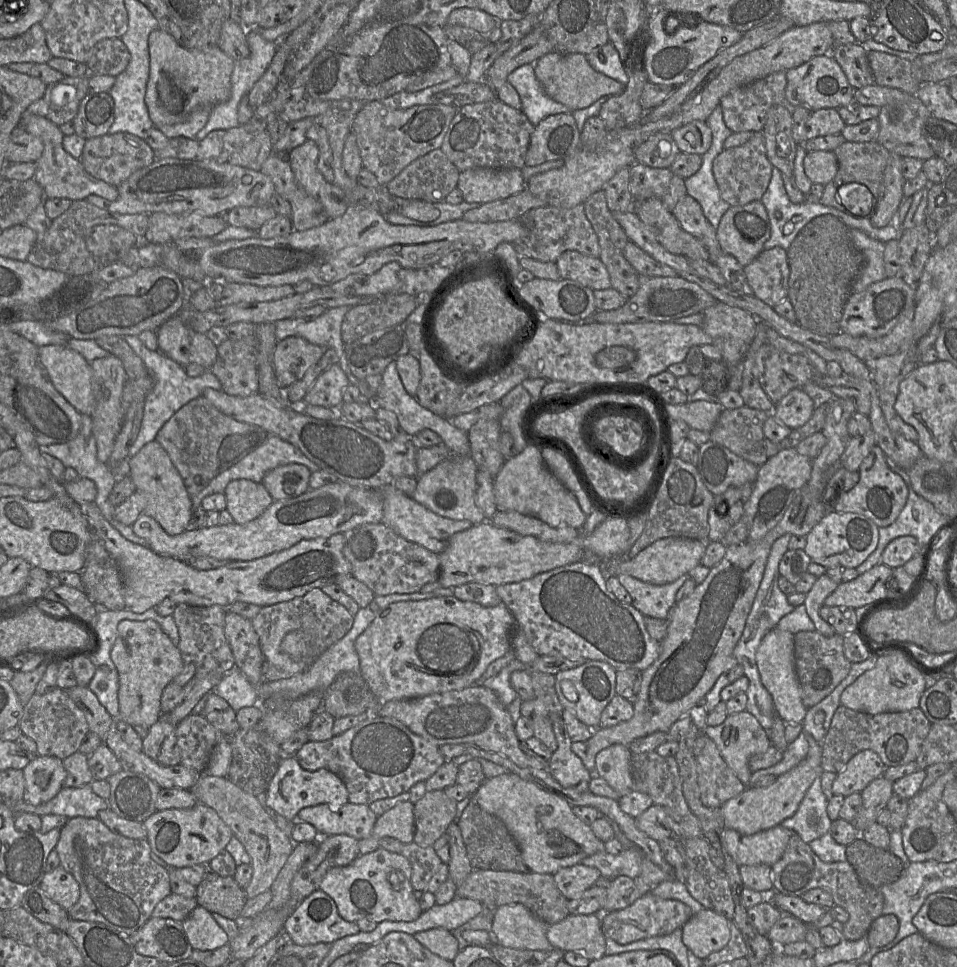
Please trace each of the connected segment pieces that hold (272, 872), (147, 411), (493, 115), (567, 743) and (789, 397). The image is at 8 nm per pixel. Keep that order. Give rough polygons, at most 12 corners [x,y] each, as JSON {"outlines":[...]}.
{"outlines":[[[201,773],[192,792],[249,854],[248,899],[269,890],[295,843],[257,797]],[[121,336],[154,378],[138,436],[111,469],[130,475],[130,460],[185,404],[205,389],[222,390],[210,371],[184,367],[137,336]],[[500,100],[457,109],[440,149],[460,172],[522,169],[534,128]],[[563,718],[552,726],[558,746],[548,772],[563,787],[589,791],[591,775],[573,753]],[[802,388],[790,390],[772,414],[795,429],[812,416],[814,404]]]}

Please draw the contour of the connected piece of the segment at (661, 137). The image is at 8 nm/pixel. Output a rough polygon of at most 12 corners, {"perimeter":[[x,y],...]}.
{"perimeter":[[656,133],[635,162],[670,168],[680,153],[669,133]]}

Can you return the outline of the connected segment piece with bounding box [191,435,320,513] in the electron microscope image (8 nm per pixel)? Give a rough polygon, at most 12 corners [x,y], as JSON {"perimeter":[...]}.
{"perimeter":[[268,435],[260,447],[213,478],[191,499],[224,493],[231,481],[262,483],[268,471],[287,464],[320,469],[296,446]]}

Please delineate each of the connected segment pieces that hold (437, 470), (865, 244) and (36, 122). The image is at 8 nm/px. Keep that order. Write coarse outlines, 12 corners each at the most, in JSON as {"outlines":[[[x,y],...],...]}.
{"outlines":[[[451,455],[418,475],[411,498],[442,517],[480,524],[477,465]],[[858,229],[850,234],[863,256],[852,292],[887,278],[885,243]],[[46,117],[19,126],[44,144],[34,180],[46,198],[118,198],[117,187],[86,172]]]}

